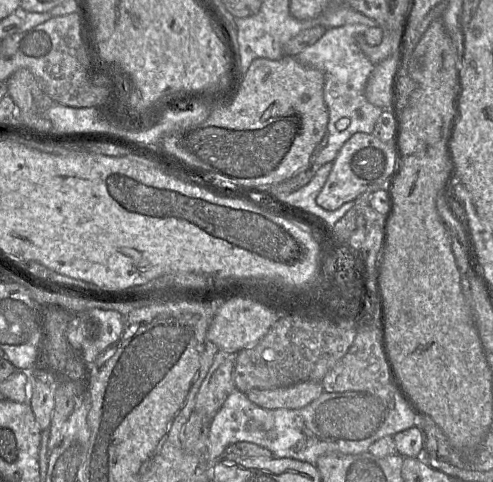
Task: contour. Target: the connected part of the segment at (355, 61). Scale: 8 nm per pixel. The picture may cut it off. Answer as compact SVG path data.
M361 24L328 28L316 43L293 56L303 66L320 70L324 75L323 95L329 112L328 142L317 157L319 166L332 163L344 143L355 133L372 134L379 116L384 111L371 104L365 96L366 84L375 65L359 48L356 37L364 35L368 28L370 27Z

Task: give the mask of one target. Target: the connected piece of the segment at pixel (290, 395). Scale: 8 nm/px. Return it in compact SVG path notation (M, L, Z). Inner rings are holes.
M305 381L275 389L252 389L246 392L254 404L262 408L300 409L324 392L322 381Z

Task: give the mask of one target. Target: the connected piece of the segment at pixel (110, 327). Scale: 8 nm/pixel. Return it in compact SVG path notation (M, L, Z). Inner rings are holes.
M114 310L84 311L76 324L68 326L68 342L81 347L85 360L91 364L110 345L119 340L123 316Z

